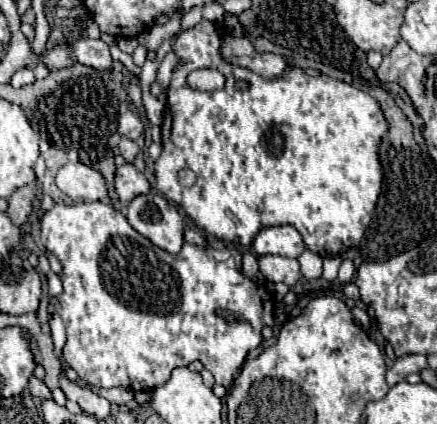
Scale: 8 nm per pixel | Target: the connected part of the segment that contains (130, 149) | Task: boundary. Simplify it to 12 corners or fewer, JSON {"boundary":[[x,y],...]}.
{"boundary":[[129,138],[119,140],[119,150],[127,162],[133,162],[139,146]]}

